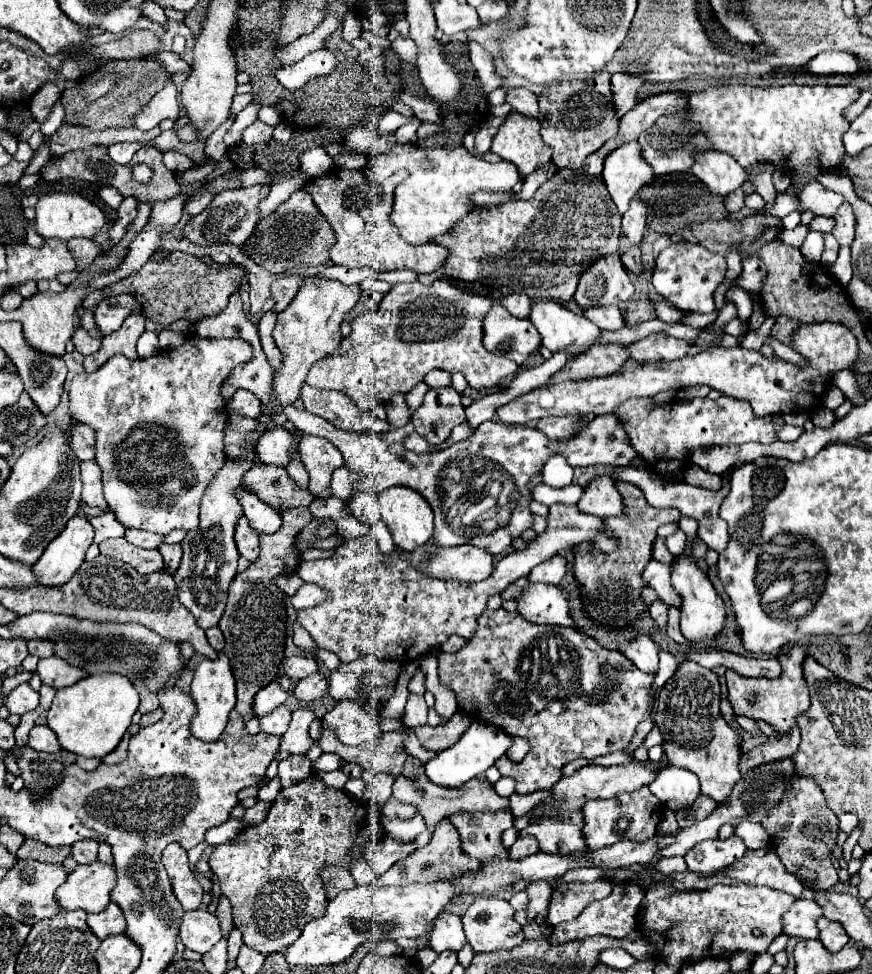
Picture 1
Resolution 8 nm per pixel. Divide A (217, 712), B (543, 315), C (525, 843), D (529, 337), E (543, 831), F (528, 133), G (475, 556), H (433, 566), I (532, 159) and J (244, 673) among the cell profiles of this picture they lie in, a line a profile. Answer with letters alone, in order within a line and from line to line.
A
B
C
D
E
F I
G H
J

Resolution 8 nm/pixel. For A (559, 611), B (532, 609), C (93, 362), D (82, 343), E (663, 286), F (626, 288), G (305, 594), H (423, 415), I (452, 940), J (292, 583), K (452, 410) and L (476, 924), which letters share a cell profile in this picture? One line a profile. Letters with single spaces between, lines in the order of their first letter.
A B
C
D
E
F
G
H K
I
J
L

